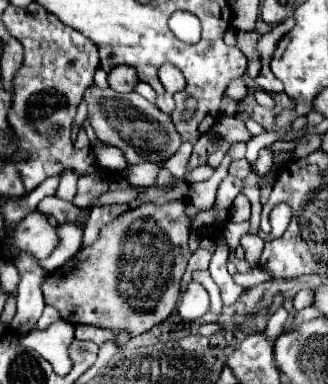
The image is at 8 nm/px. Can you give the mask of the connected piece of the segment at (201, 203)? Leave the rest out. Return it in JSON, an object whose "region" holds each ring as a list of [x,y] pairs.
{"region":[[[226,153],[224,161],[220,163],[220,167],[216,169],[216,173],[214,173],[208,181],[190,185],[188,195],[186,195],[188,205],[194,207],[194,209],[198,209],[198,211],[206,211],[206,209],[210,209],[212,203],[214,203],[214,197],[216,197],[216,189],[218,189],[220,181],[226,177],[228,167],[230,167],[230,157],[228,157],[228,153]]]}

